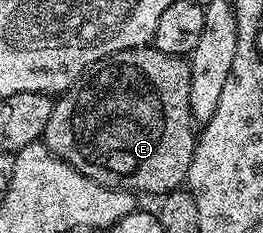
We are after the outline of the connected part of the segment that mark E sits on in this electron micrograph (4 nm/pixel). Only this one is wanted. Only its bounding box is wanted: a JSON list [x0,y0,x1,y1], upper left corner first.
[41,46,197,198]

